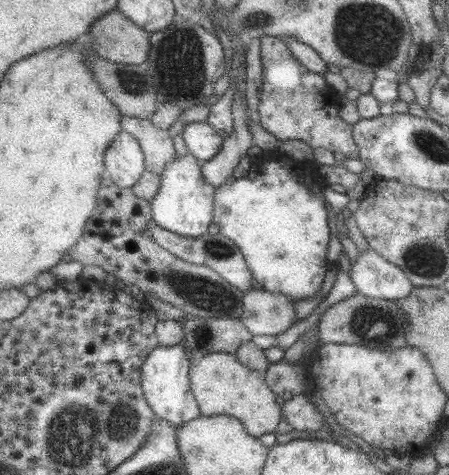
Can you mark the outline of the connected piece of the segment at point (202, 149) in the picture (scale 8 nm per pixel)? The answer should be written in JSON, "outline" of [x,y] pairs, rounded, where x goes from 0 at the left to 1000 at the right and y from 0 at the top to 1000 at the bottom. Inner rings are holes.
{"outline":[[[461,257],[419,259],[403,282],[416,318],[448,341],[470,337],[490,318],[501,295]]]}

